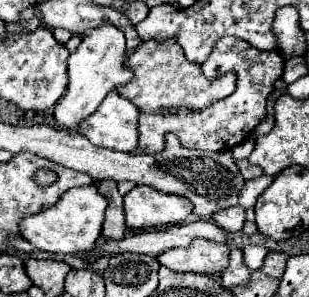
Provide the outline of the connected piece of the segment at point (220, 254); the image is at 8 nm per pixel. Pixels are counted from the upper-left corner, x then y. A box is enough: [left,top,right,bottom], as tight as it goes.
[157,238,229,272]

